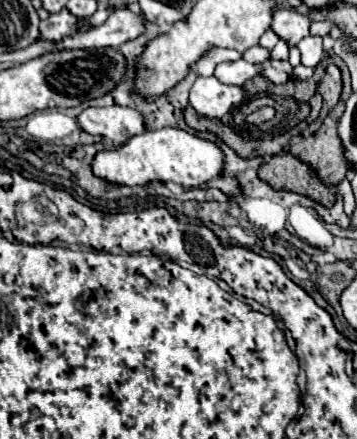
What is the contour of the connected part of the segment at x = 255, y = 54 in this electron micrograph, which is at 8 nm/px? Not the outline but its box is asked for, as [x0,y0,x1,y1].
[243,46,269,62]

